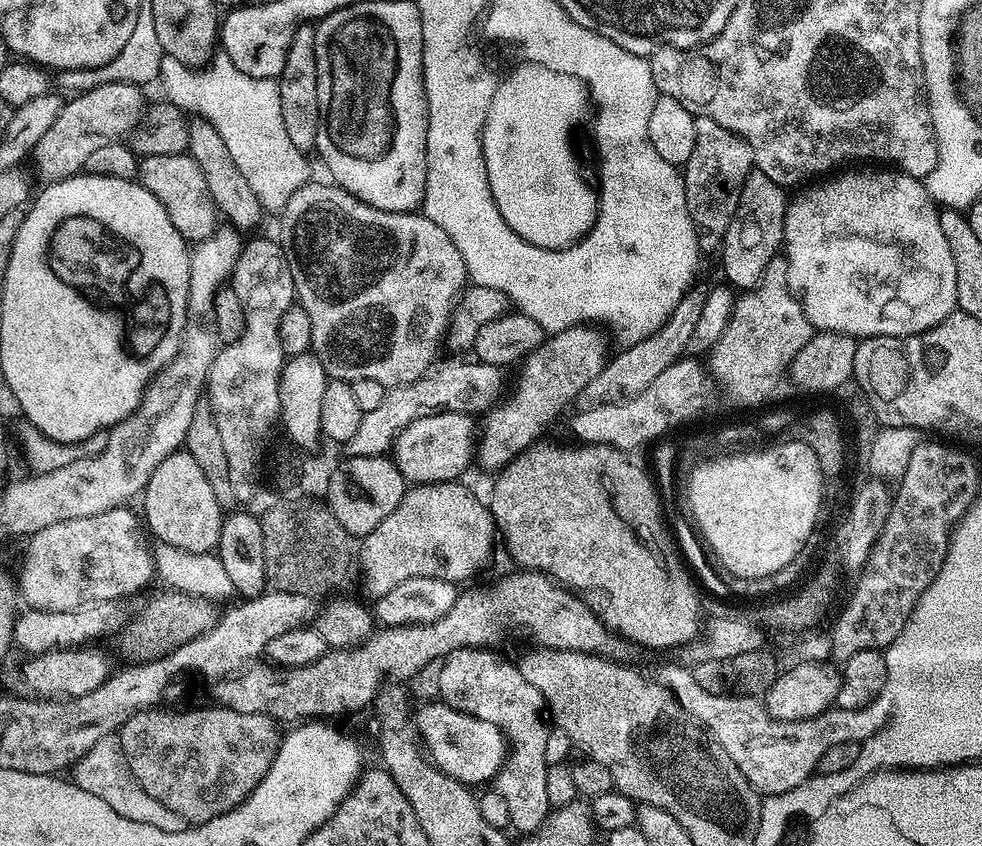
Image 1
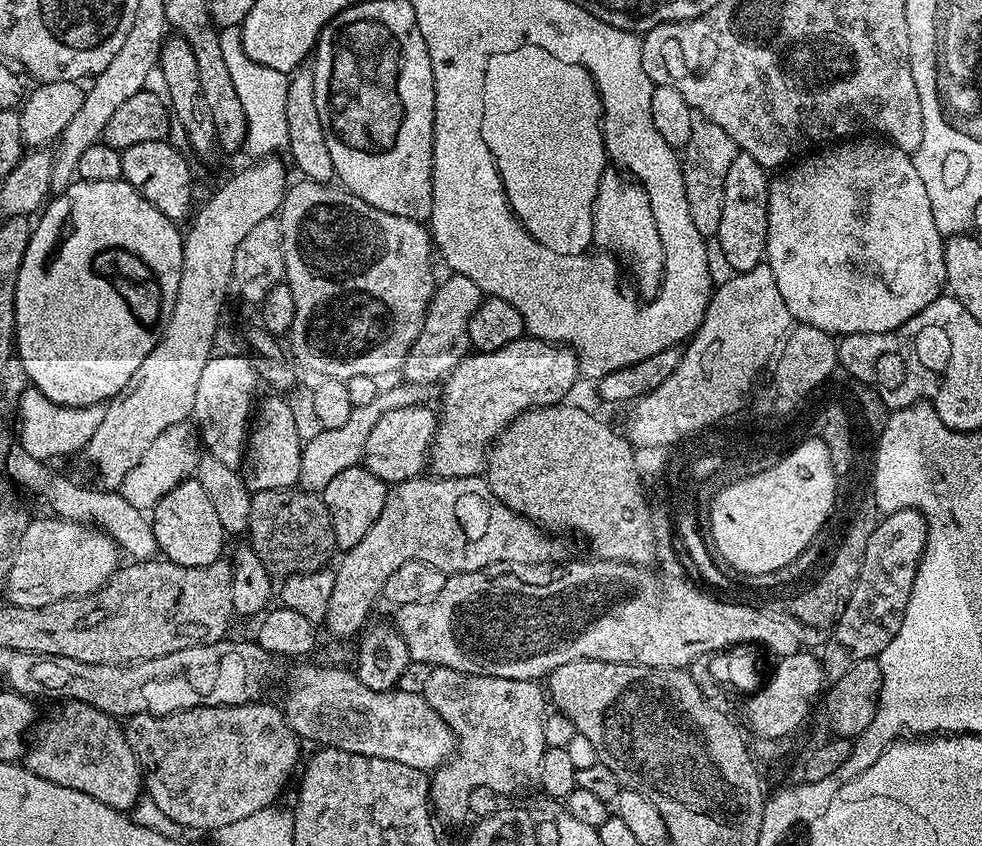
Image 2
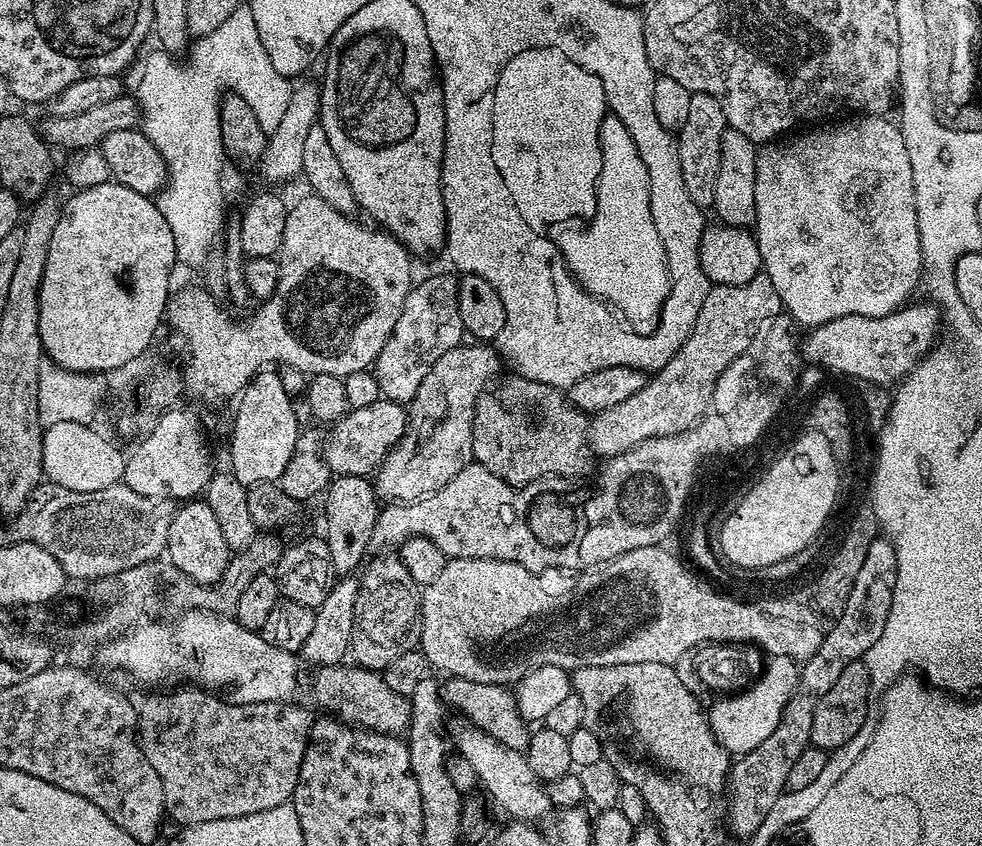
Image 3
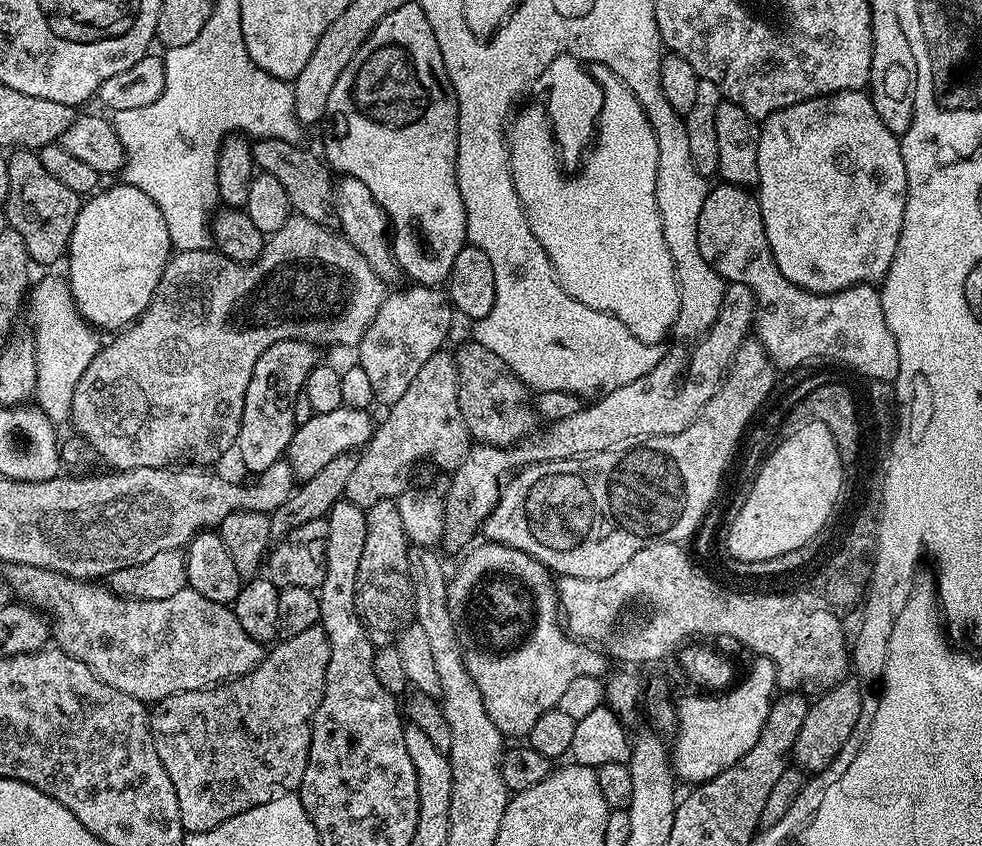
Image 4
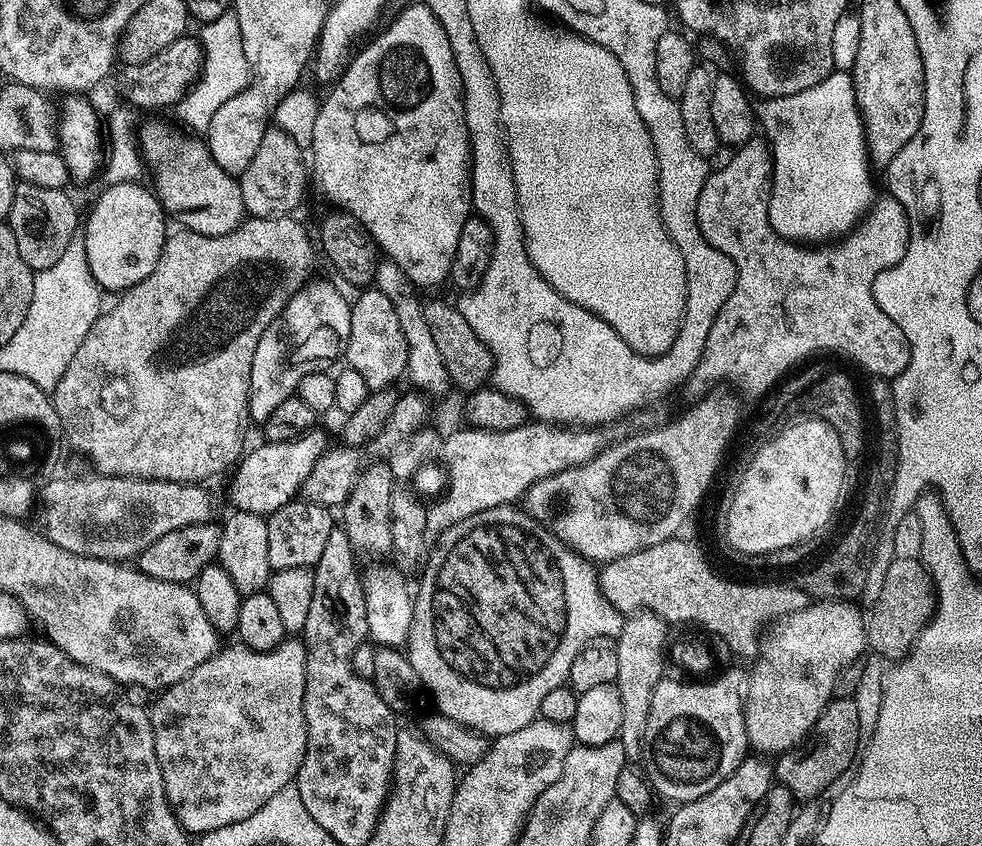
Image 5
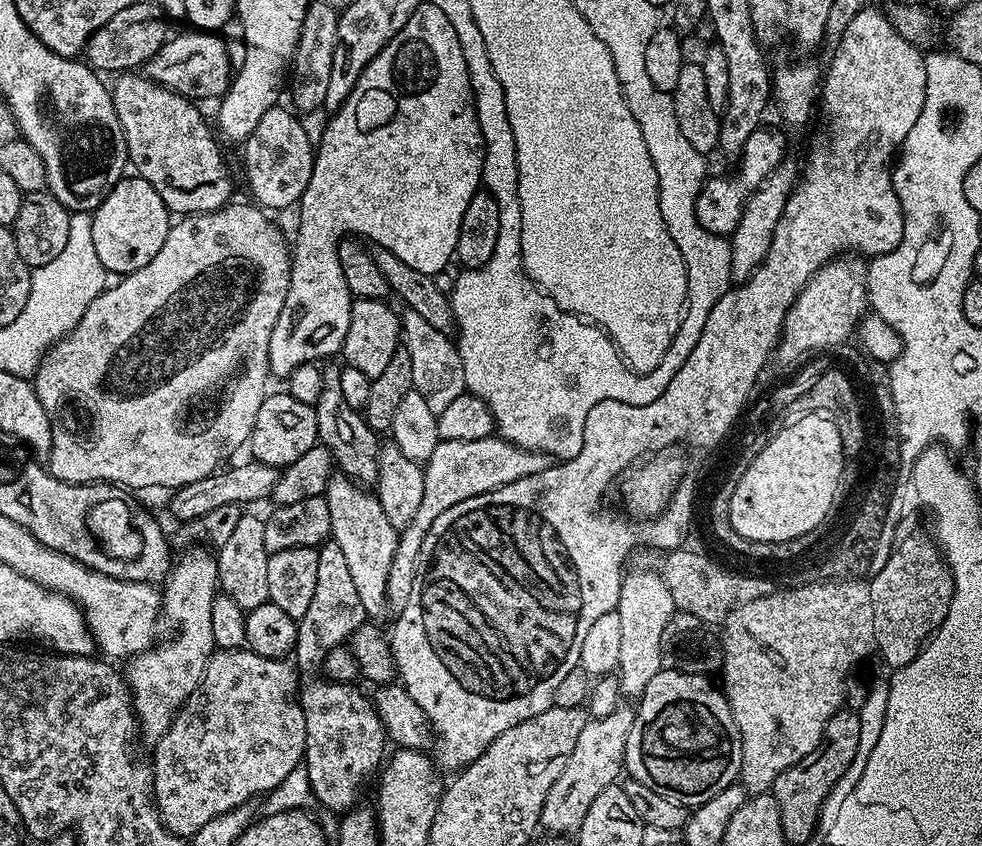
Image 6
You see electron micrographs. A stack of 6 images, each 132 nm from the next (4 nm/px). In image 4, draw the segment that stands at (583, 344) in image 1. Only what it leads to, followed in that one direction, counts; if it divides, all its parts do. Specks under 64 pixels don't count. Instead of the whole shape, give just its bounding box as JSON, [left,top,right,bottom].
[343,350,470,510]

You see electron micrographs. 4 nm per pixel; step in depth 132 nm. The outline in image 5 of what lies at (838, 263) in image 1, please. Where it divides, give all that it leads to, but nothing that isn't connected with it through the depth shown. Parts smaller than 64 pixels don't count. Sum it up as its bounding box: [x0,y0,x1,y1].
[755,70,878,246]

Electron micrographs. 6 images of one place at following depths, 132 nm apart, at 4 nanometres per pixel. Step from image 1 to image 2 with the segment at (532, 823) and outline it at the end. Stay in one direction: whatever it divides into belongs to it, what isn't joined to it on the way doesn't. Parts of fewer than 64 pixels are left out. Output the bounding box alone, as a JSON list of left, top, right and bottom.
[422,668,546,825]

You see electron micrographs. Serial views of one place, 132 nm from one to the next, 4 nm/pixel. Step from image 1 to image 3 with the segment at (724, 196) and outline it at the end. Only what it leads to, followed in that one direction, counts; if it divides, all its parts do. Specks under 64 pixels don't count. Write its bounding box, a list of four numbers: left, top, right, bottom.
[678,92,727,208]

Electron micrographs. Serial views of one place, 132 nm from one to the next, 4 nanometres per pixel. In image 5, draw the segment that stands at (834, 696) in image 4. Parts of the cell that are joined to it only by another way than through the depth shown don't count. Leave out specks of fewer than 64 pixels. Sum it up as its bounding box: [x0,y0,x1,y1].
[775,698,862,802]

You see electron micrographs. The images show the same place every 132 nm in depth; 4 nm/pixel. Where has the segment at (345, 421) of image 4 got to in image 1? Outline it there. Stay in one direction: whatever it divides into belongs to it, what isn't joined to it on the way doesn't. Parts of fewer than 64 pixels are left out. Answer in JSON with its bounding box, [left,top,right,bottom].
[394,412,478,486]

